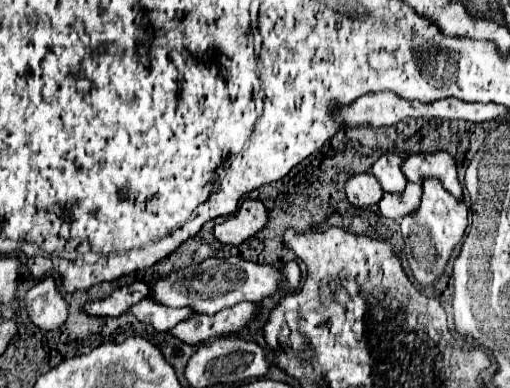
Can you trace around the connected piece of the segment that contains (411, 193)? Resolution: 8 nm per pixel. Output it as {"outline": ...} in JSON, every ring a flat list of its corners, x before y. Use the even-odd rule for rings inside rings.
{"outline":[[407,183,407,189,403,193,385,193,379,201,379,211,383,217,399,221,405,215,413,213,417,209,417,203,421,203,421,185]]}

